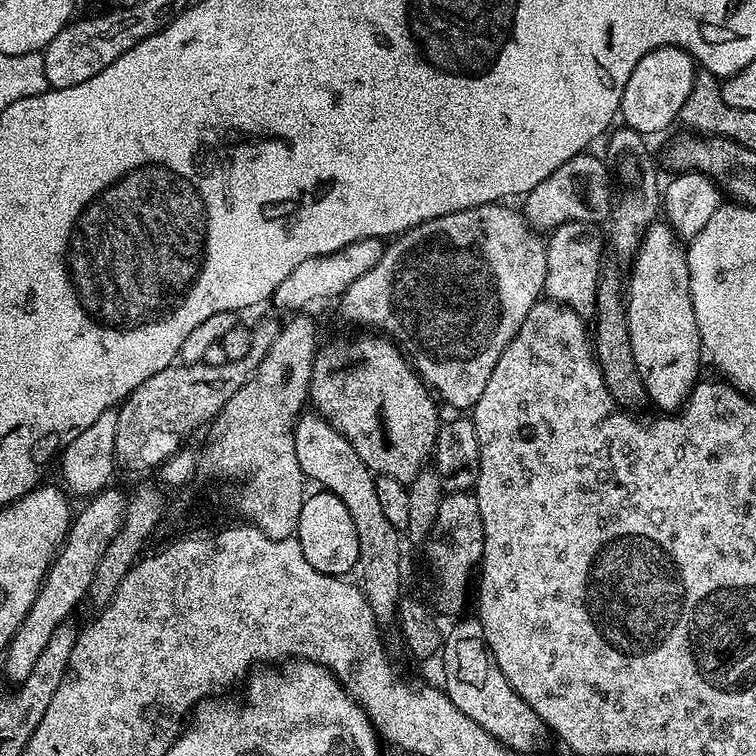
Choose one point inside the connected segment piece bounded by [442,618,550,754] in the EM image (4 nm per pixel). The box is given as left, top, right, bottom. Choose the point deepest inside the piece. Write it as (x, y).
(473, 680)

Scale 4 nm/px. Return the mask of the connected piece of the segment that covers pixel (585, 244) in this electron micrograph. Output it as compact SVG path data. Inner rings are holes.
M568 222L556 227L546 240L547 262L545 297L563 304L583 317L589 317L596 306L597 282L602 271L602 252L606 250L603 231L595 224Z

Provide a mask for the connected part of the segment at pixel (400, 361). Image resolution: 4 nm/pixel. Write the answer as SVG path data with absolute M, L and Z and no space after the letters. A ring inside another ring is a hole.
M368 334L372 336L356 336L353 340L336 340L333 344L328 344L319 349L316 353L316 361L312 363L312 387L310 389L310 404L315 411L321 416L327 418L334 426L334 430L338 430L346 439L354 446L354 450L358 454L358 458L362 458L362 462L366 462L366 466L371 468L373 473L389 476L390 478L398 478L398 482L403 484L411 484L415 480L416 475L425 467L424 464L429 463L430 457L433 455L436 446L436 429L440 427L441 417L436 417L436 404L433 393L427 384L420 379L419 372L412 367L407 356L393 341L385 338L380 334Z

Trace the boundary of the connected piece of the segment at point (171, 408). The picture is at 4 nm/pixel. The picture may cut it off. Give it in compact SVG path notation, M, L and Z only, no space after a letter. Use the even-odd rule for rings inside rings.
M264 320L260 325L255 325L252 337L254 346L245 360L227 360L222 366L210 366L206 363L189 364L187 366L173 366L166 370L158 370L154 378L146 378L138 390L128 395L127 400L119 407L118 435L114 442L116 462L121 469L129 468L132 472L148 472L151 468L159 469L174 453L181 451L184 444L204 423L215 421L220 411L242 390L242 386L252 375L252 371L260 365L260 360L270 350L274 338L280 333L281 325L272 320Z

